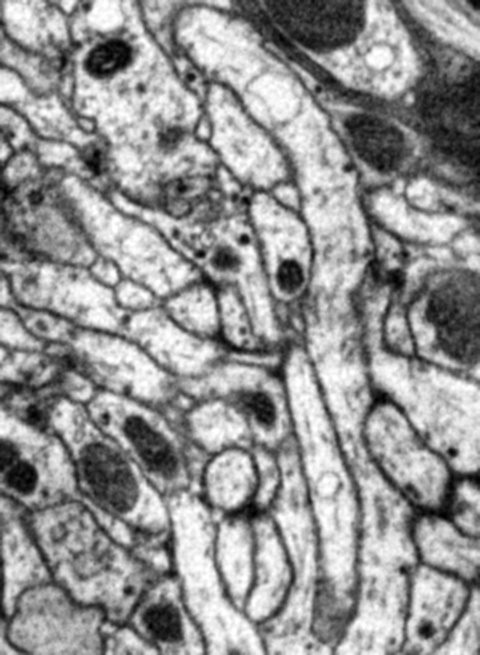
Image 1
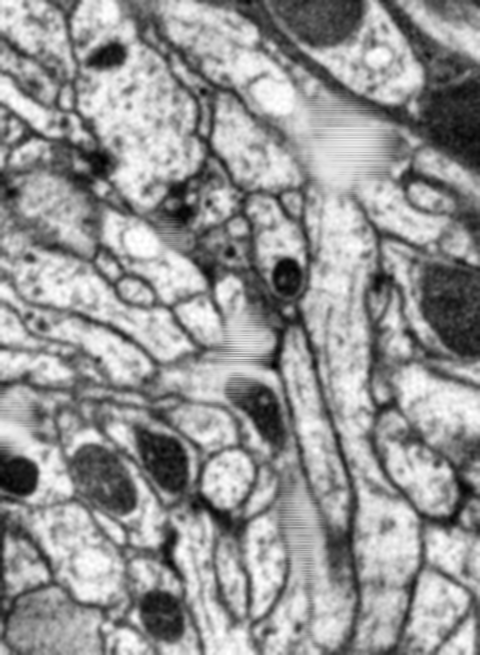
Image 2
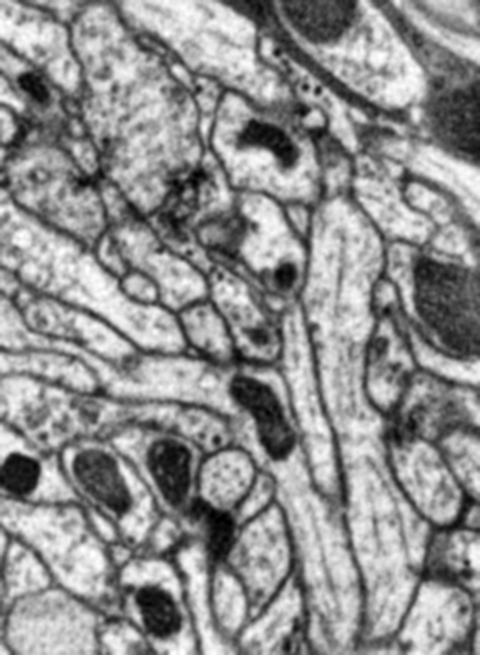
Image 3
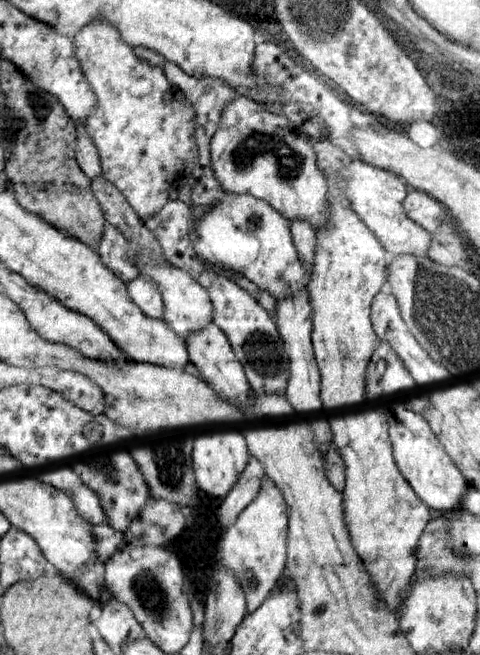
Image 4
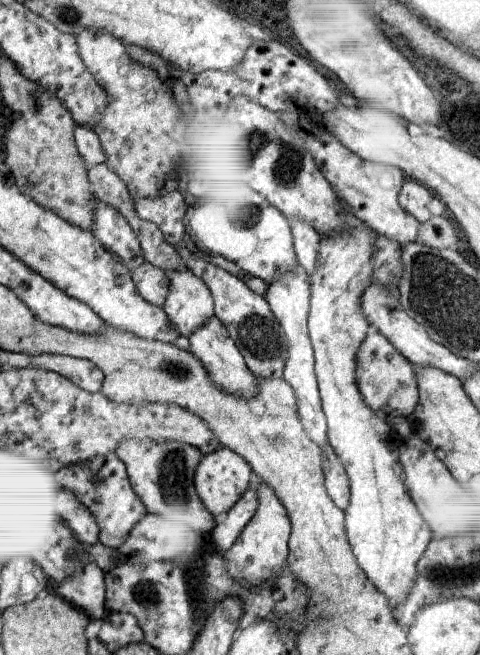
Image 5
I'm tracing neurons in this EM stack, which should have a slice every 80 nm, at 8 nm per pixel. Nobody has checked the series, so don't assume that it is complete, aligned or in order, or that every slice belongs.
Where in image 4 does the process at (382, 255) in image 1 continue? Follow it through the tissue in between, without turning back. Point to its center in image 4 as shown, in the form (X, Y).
(445, 310)

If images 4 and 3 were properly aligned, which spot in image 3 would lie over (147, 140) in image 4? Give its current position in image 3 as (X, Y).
(146, 133)

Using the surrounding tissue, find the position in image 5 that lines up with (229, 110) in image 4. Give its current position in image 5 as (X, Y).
(228, 104)

